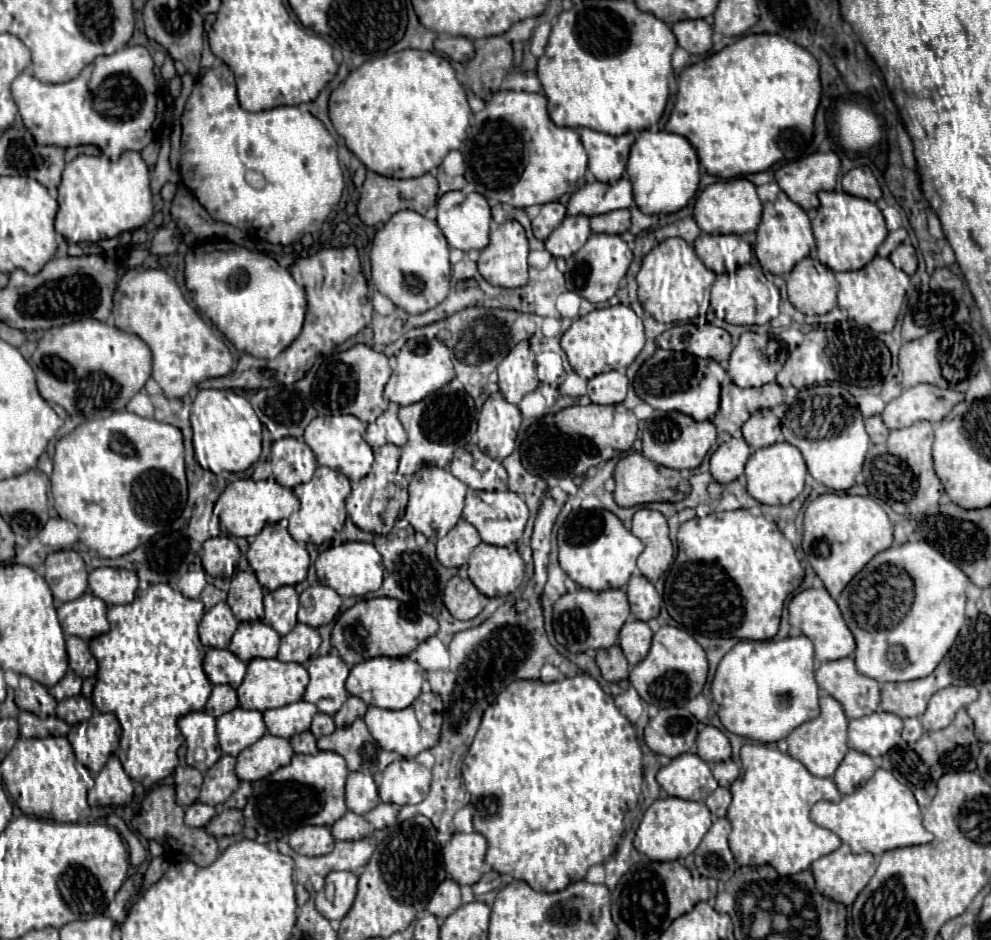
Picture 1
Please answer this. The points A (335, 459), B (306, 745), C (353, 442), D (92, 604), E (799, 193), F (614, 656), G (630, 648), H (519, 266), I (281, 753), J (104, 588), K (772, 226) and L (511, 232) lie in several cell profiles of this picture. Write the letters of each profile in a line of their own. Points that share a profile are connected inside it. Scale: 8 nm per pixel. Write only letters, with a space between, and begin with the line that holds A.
A C
B
D
E
F
G
H L
I
J
K

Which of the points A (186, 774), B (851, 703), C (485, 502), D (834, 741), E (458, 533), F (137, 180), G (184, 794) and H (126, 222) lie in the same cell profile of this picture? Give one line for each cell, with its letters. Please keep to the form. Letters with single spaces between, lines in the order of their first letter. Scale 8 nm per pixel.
A G
B
C
D
E
F H

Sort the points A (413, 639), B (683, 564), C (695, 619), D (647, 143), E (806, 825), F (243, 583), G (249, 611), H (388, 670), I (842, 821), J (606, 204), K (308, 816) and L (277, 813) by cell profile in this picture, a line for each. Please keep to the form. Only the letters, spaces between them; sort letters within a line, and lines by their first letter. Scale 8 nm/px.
A
B C
D
E
F G
H
I
J
K L

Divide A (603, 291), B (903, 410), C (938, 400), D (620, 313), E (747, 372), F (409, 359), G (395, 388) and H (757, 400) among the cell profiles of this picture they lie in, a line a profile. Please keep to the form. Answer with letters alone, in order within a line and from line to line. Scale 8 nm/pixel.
A
B C
D
E
F G
H

